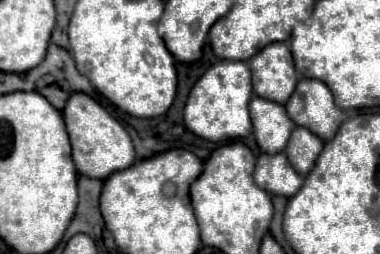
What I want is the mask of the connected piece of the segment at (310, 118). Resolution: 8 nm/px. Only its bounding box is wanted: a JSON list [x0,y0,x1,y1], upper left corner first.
[286,79,344,141]

